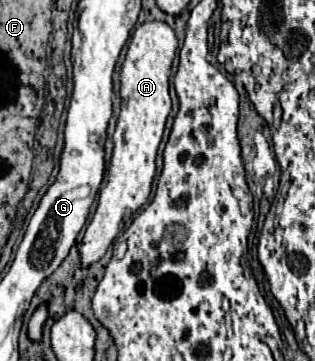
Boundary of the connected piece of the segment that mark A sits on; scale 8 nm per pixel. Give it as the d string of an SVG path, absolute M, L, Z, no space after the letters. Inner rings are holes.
M149 21L139 25L129 41L127 57L121 65L121 113L113 135L115 149L109 165L107 185L99 191L97 211L87 225L79 247L81 269L91 267L107 253L113 239L125 227L125 221L149 199L155 177L155 157L163 137L167 115L171 111L169 77L175 53L177 37L173 29L161 21Z

